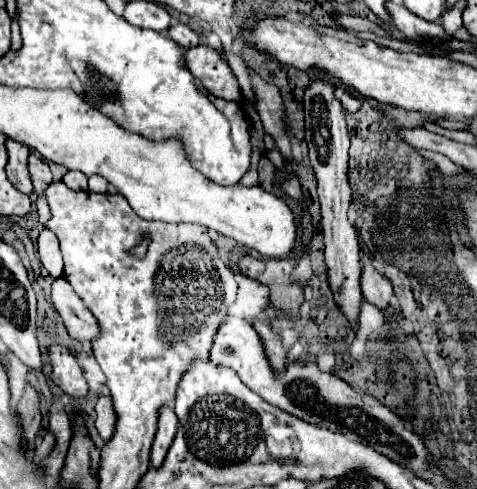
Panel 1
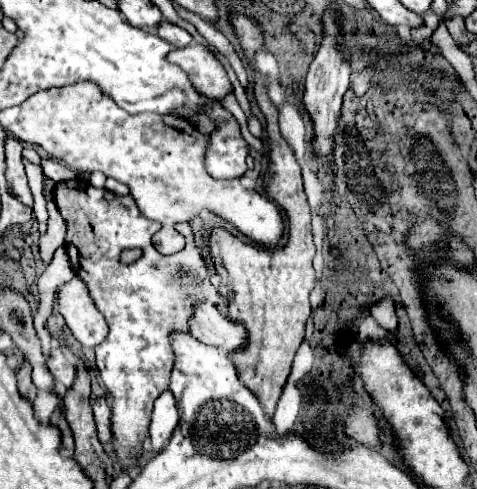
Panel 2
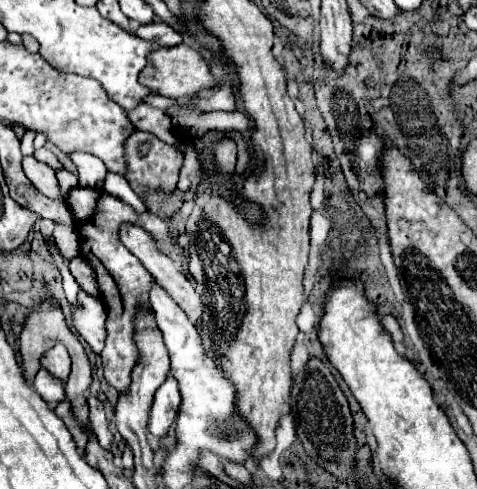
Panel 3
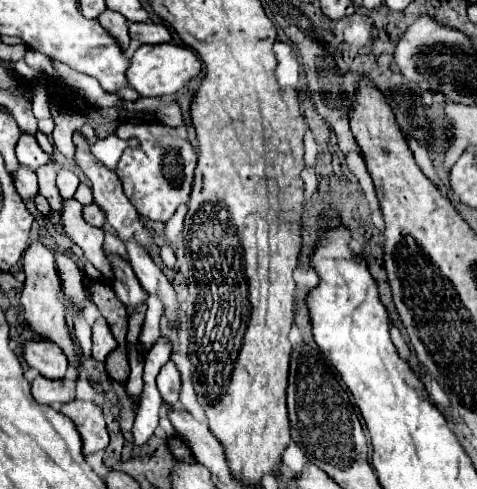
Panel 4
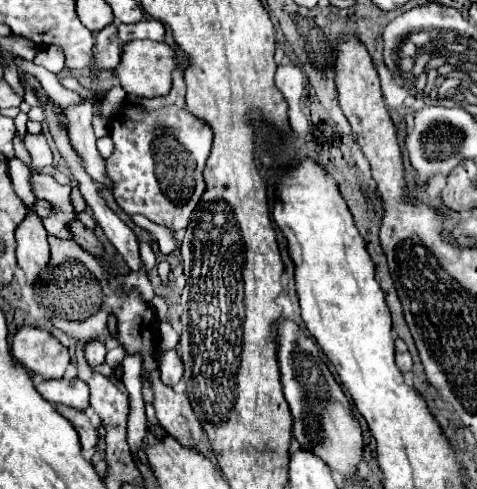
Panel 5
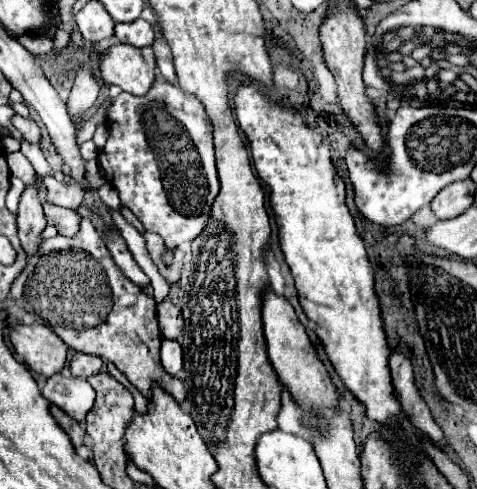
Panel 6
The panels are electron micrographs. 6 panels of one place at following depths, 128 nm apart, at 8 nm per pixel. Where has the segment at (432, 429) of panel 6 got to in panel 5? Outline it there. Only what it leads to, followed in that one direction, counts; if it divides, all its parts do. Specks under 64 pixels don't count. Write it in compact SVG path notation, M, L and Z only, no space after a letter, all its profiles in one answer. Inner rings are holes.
M396 338L396 364L400 368L402 374L408 374L412 370L412 358L410 358L410 352L404 344L404 340Z

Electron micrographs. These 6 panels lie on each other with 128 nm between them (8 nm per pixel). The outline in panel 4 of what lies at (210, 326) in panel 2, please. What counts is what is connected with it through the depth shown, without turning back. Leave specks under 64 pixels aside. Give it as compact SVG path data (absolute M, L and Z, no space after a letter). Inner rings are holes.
M76 132L74 134L74 146L76 146L76 154L74 154L74 162L80 166L80 170L90 178L92 182L92 192L94 192L94 202L106 212L106 220L108 224L118 232L120 240L128 240L128 238L136 238L146 250L150 248L152 244L152 234L148 230L142 228L140 220L138 220L138 212L134 210L134 206L128 202L128 198L124 196L124 190L122 190L122 182L120 178L116 176L114 170L106 168L92 152L90 152L90 142L86 140L86 136L82 132Z

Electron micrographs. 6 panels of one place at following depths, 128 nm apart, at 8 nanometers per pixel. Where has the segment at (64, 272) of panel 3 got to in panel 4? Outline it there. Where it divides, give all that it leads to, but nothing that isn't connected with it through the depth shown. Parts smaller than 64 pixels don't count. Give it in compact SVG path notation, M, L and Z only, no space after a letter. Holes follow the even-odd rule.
M81 312L74 315L74 335L80 346L81 354L84 357L90 356L92 348L92 330Z

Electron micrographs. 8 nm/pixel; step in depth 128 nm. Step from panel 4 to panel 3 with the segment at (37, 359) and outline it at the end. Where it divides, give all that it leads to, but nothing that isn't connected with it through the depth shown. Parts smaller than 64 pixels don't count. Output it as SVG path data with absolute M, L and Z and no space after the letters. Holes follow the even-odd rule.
M56 344L54 348L50 348L42 358L40 358L40 364L56 378L60 380L66 380L68 378L68 372L70 372L70 356L68 356L68 350L62 346L62 344Z

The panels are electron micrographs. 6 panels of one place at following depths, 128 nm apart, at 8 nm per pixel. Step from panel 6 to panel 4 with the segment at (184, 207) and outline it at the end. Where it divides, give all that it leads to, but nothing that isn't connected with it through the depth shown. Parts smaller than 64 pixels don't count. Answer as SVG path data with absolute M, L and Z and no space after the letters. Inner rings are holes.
M120 120L116 136L122 140L136 138L140 142L136 148L126 148L116 166L116 174L122 180L126 198L140 216L156 222L168 222L180 204L190 202L194 168L198 162L196 148L178 132L178 128L166 126L164 122L134 124Z

